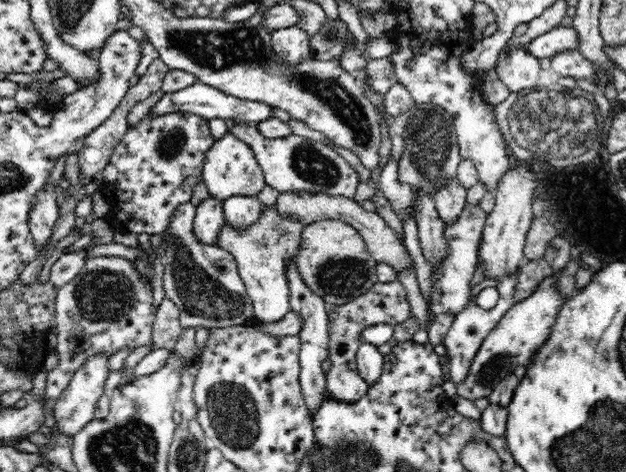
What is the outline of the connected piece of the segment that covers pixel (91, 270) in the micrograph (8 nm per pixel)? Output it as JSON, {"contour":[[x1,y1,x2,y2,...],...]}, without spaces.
{"contour":[[93,257,88,259,81,271,77,271,69,283,58,288,55,300,55,317,57,329,56,350,59,353,59,362,52,371,46,372,45,398,53,402,67,389,73,373,85,365,87,359,95,355,115,355,121,349,137,349,141,345,147,345,153,335,153,321,156,310,153,305,153,292,149,282,143,280,133,262,123,257]]}

